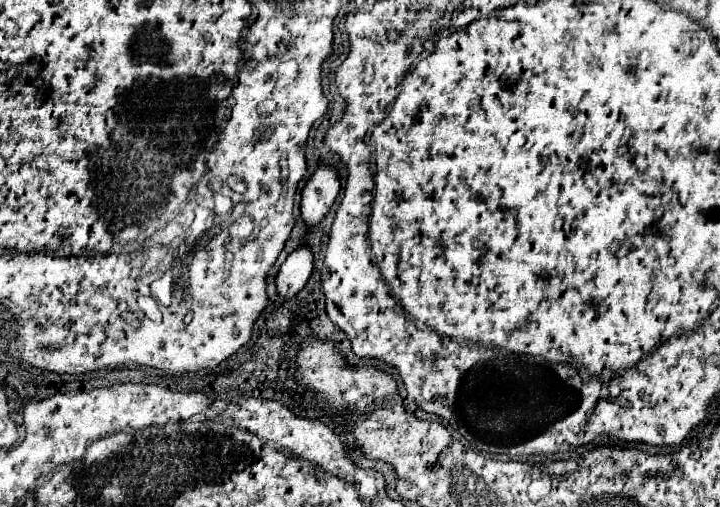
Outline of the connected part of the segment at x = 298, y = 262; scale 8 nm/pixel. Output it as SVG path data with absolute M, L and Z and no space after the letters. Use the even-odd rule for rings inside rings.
M301 247L293 251L281 265L275 285L277 285L277 295L287 301L295 297L307 283L309 275L313 271L313 253L307 247Z

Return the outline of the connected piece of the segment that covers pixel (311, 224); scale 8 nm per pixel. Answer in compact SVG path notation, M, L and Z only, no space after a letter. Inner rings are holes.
M319 165L307 181L301 197L301 217L309 229L315 229L329 213L335 197L339 195L339 177L335 171Z

